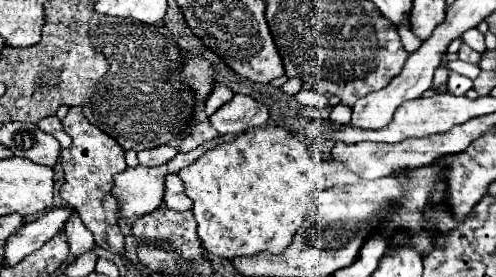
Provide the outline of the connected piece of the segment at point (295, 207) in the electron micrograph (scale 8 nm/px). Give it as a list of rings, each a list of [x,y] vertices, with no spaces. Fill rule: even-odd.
[[[249,128],[245,134],[237,136],[237,140],[219,144],[195,164],[183,168],[179,172],[179,178],[185,182],[187,196],[193,200],[197,234],[205,250],[223,260],[255,256],[261,252],[283,252],[291,244],[307,212],[311,212],[315,204],[317,208],[323,196],[319,194],[315,200],[315,190],[323,188],[323,174],[311,162],[313,158],[307,146],[283,128]]]

